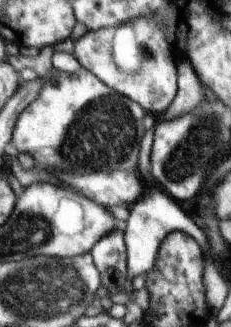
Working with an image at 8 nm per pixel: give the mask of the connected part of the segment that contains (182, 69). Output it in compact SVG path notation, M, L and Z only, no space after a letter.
M176 58L175 61L176 68L179 70L179 94L162 116L156 116L157 123L160 120L181 118L183 114L189 114L194 106L201 106L205 102L205 96L197 90L193 66L186 59Z

